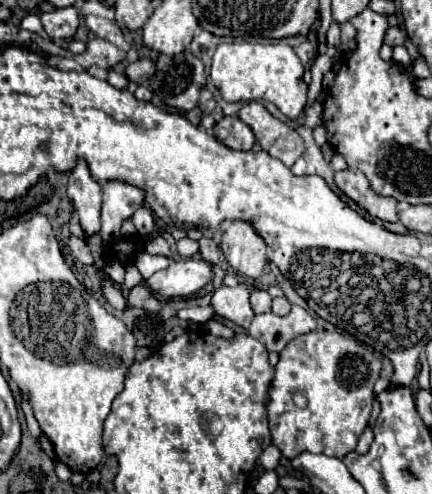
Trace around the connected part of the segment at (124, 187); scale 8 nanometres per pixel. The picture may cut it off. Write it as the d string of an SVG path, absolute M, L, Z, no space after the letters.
M121 181L103 183L103 211L101 211L99 235L109 243L121 239L119 229L123 221L131 219L141 205L143 205L143 191L139 187Z

